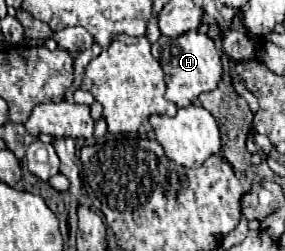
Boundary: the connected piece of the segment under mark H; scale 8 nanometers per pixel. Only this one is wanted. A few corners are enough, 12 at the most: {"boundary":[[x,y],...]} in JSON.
{"boundary":[[201,32],[161,36],[153,56],[177,108],[215,90],[221,54]]}

